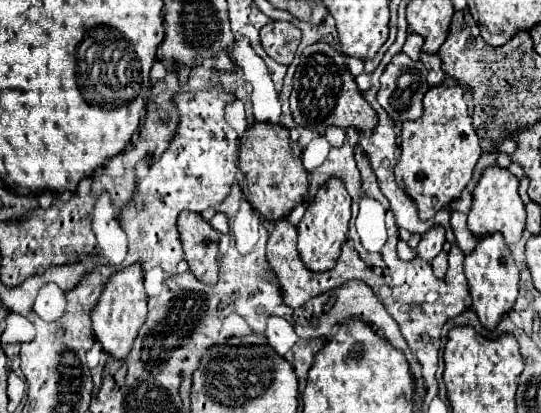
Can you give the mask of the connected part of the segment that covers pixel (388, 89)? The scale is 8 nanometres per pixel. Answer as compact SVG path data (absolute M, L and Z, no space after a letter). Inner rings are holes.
M398 54L380 78L378 104L396 124L418 120L422 116L422 98L428 88L424 64L420 60L410 60L406 54Z

